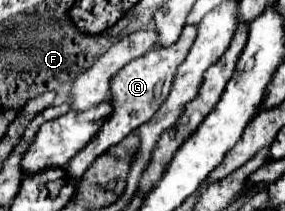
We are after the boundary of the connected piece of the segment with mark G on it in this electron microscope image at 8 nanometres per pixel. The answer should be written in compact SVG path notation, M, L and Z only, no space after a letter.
M184 26L180 38L172 46L168 46L168 48L152 48L142 58L136 58L136 60L128 62L110 80L112 114L106 118L106 122L102 124L102 128L98 130L98 134L90 140L90 144L86 144L86 148L82 148L82 152L78 152L78 156L74 156L74 160L70 160L70 164L66 164L66 172L70 172L70 180L74 180L74 182L80 180L82 174L86 172L86 168L100 154L104 154L110 146L116 146L134 128L138 128L140 124L144 124L146 120L152 118L152 114L158 110L158 106L162 104L162 100L168 96L172 80L174 80L174 72L184 62L188 50L192 46L194 36L196 36L196 26Z

